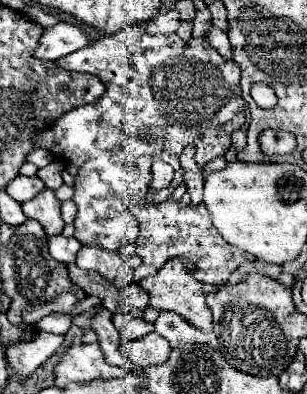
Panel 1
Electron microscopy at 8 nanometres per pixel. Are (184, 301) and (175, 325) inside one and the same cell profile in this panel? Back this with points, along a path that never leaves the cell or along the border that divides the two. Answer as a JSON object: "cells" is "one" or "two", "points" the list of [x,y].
{"cells":"two","points":[[161,312],[176,312],[184,317],[185,320],[188,320],[189,324],[194,325],[194,327],[205,332],[213,332]]}

